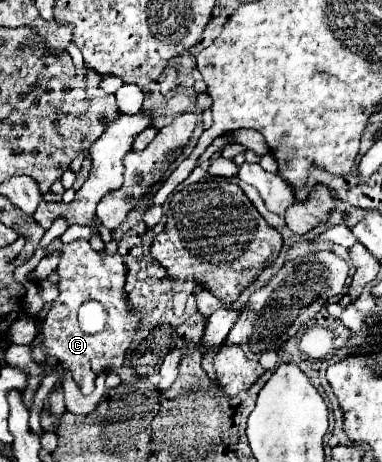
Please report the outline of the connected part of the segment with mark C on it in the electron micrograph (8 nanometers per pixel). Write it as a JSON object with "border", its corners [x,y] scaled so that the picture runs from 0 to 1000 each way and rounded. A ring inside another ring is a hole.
{"border":[[[139,519],[123,550],[160,541],[160,567],[149,576],[160,636],[139,654],[123,688],[113,693],[113,758],[144,771],[165,801],[191,810],[191,823],[212,848],[233,853],[249,840],[249,805],[306,797],[327,784],[332,758],[359,723],[369,684],[348,680],[327,645],[327,571],[312,550],[249,545],[228,519],[196,519],[165,528]]]}

